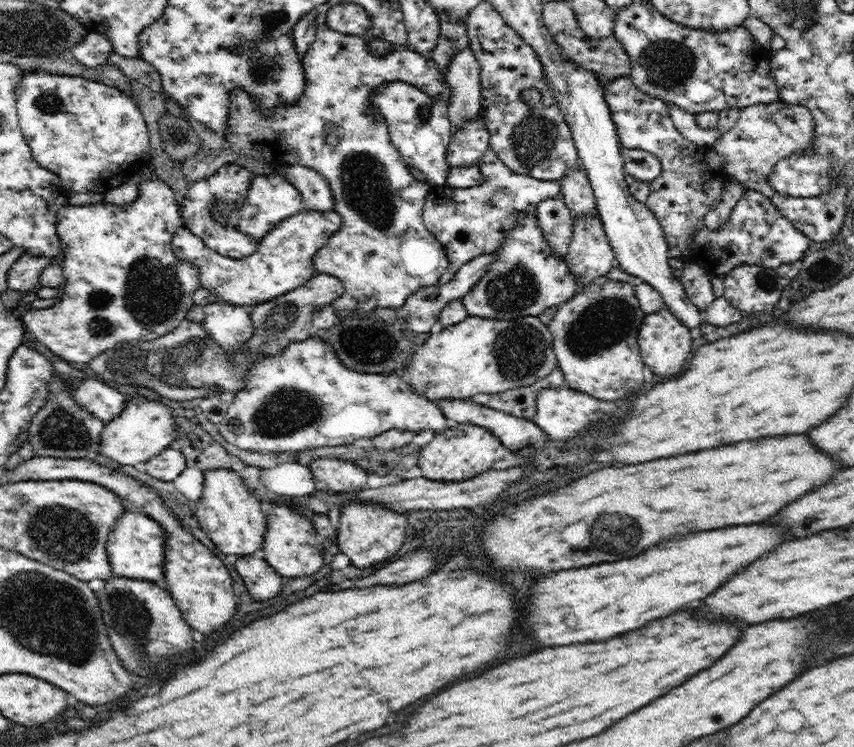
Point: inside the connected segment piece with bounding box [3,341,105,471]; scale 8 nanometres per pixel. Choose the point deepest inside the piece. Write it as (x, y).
(61, 428)

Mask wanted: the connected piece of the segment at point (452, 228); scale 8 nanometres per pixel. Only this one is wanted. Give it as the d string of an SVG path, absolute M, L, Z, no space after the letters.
M488 147L478 167L484 178L481 184L469 188L452 188L446 184L434 186L430 187L425 198L422 220L444 245L449 262L449 267L440 277L440 284L450 282L457 270L470 259L500 250L504 230L516 226L520 214L535 212L538 203L546 198L561 196L560 179L538 180L533 176L518 174L500 160L492 147Z

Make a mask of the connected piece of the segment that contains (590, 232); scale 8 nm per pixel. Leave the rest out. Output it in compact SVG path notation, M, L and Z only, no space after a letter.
M588 212L573 223L574 234L569 244L566 264L580 287L608 274L615 254L603 223L597 214Z

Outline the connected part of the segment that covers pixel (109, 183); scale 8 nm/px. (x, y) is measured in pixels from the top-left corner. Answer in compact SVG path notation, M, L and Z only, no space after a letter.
M24 72L16 86L19 127L42 168L58 175L67 191L105 195L150 167L147 122L134 98L82 76Z

